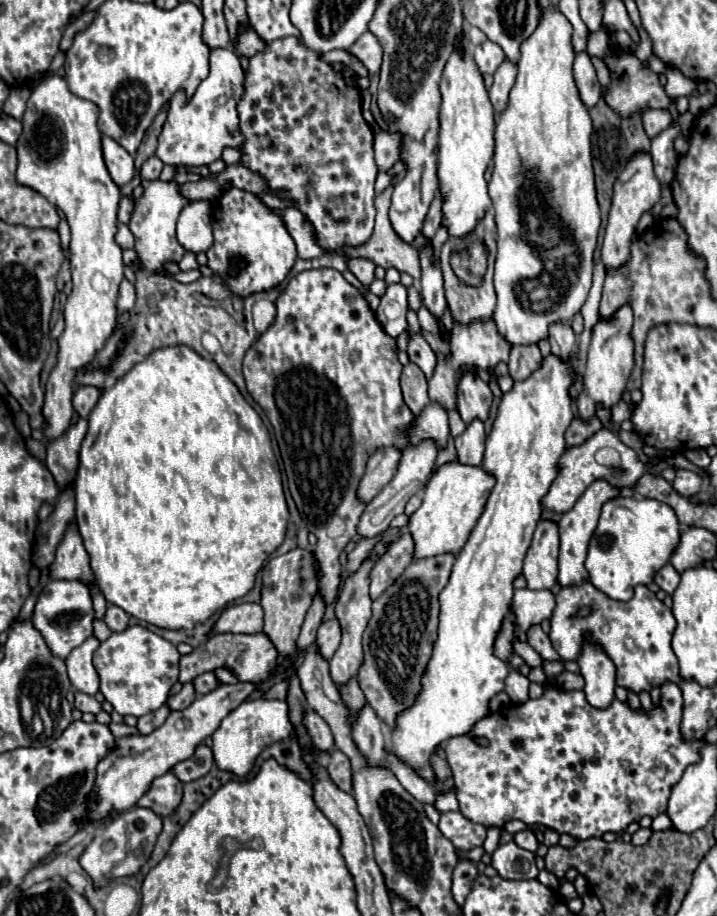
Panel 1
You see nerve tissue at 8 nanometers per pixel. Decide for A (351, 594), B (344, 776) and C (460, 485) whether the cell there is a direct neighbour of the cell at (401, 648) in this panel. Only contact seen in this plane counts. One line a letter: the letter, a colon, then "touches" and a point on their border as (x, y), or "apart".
A: touches (362, 638)
B: apart
C: touches (435, 555)

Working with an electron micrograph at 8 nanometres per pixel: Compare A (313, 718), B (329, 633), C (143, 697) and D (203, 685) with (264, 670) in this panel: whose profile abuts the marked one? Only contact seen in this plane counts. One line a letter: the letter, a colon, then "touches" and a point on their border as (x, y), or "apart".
A: apart
B: apart
C: touches (178, 668)
D: touches (203, 673)

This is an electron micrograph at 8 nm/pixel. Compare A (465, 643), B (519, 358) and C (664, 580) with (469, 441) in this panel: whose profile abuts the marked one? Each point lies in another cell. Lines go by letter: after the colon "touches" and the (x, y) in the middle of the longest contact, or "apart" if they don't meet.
A: touches (484, 450)
B: apart
C: apart

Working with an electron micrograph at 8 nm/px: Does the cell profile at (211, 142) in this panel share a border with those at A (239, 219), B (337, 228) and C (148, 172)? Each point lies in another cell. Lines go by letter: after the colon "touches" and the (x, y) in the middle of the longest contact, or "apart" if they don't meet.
A: apart
B: touches (238, 112)
C: touches (159, 159)

